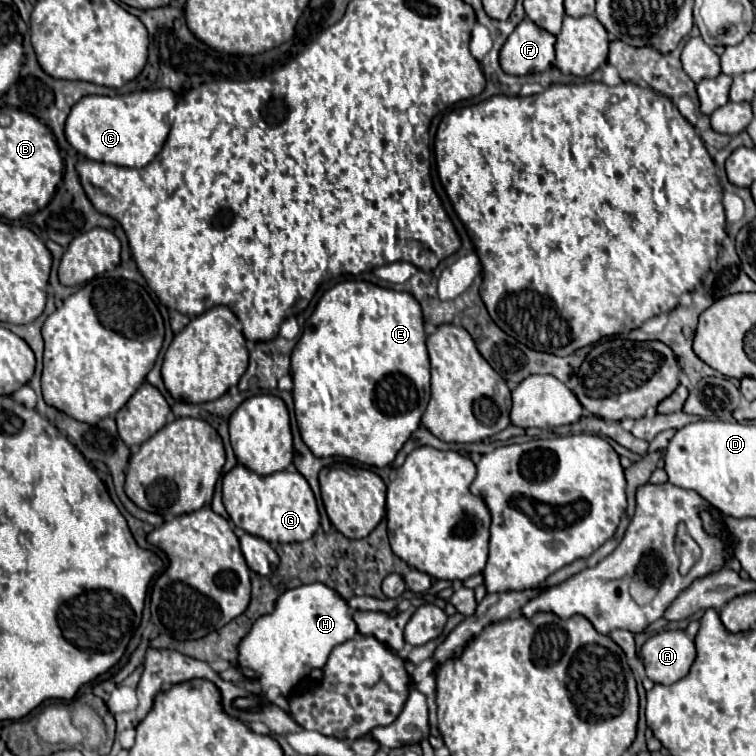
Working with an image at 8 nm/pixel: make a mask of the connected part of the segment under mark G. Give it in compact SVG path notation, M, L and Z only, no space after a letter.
M236 465L222 479L222 501L236 527L244 529L250 535L262 537L268 543L306 541L320 527L314 493L298 471L256 475L244 465Z

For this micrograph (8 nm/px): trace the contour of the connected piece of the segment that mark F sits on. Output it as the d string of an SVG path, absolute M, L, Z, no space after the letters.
M524 19L500 49L500 67L508 75L542 73L554 63L556 37Z

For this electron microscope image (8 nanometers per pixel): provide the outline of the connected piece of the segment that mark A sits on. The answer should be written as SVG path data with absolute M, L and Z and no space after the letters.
M684 631L656 633L642 645L642 663L654 683L676 683L690 671L694 659L694 641Z

